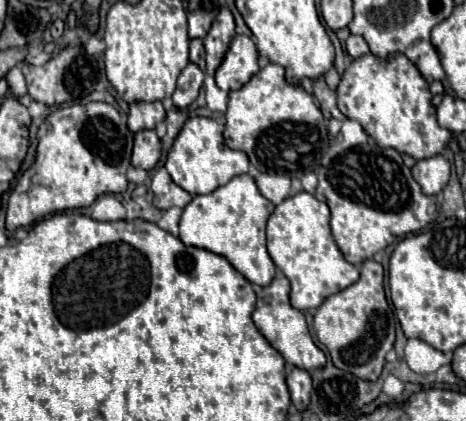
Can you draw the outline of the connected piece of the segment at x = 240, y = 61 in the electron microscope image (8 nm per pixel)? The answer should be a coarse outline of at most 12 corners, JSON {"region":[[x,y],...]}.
{"region":[[236,36],[220,68],[218,88],[242,88],[258,72],[250,36]]}

